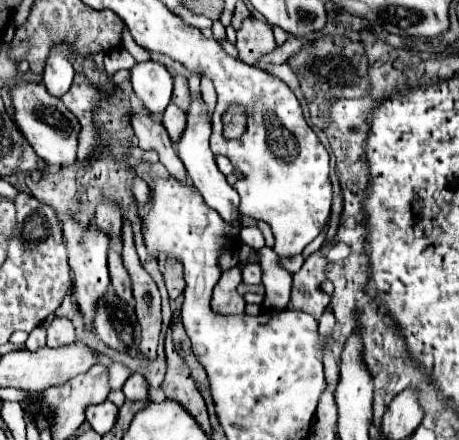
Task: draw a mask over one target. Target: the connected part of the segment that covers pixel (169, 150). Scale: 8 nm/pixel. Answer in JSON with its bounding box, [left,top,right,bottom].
[133,112,187,184]

